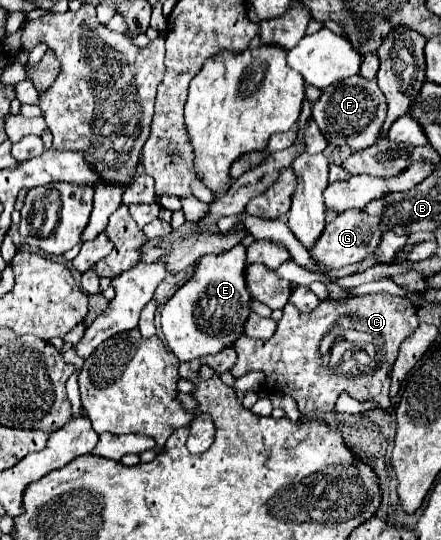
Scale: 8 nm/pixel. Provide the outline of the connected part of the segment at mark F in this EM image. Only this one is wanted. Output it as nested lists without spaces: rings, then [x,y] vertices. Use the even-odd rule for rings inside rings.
[[[354,75],[346,81],[332,83],[330,87],[322,89],[322,97],[312,107],[312,117],[330,145],[344,149],[348,147],[350,151],[362,151],[378,139],[378,131],[382,127],[382,121],[386,119],[386,103],[376,79],[370,81]]]

